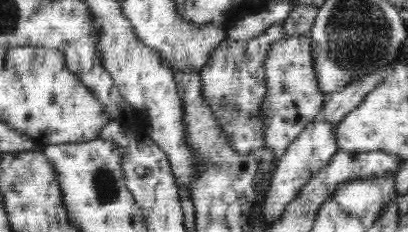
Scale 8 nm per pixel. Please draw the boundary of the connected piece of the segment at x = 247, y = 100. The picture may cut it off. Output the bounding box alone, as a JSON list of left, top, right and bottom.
[200,24,286,155]

